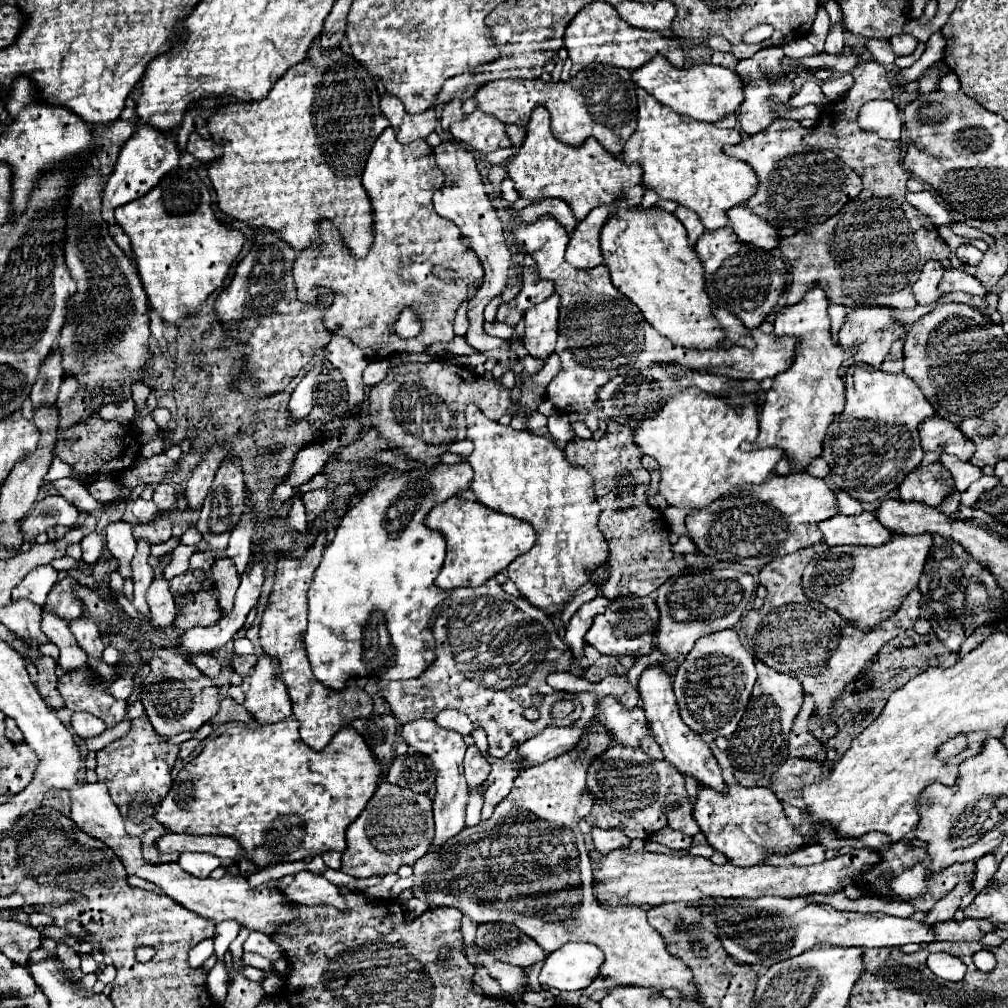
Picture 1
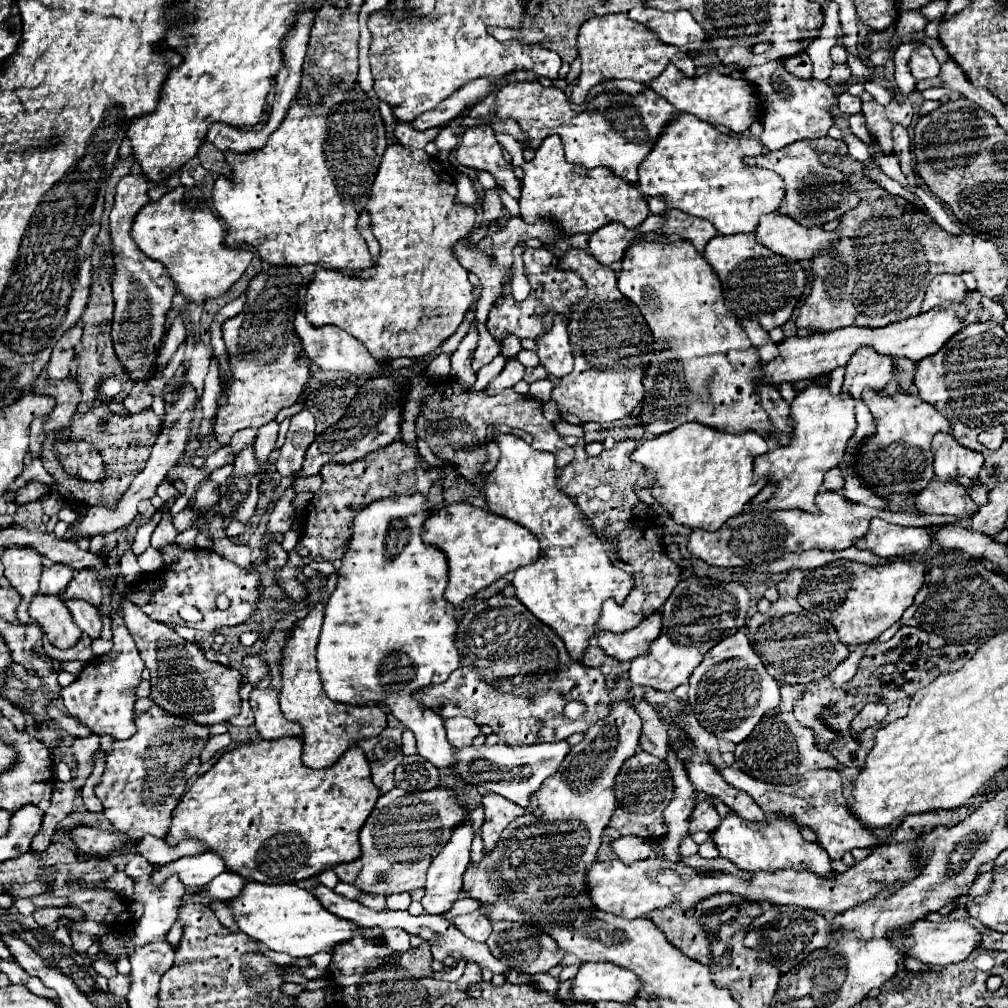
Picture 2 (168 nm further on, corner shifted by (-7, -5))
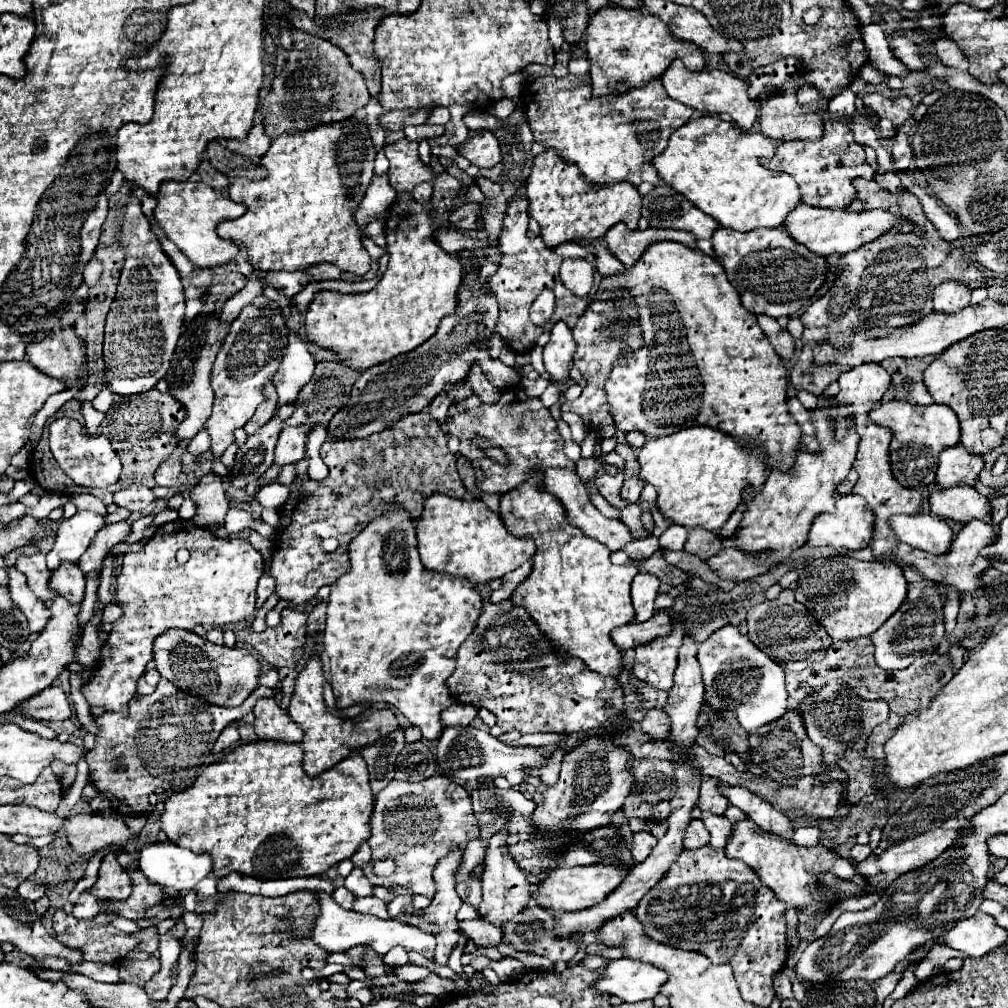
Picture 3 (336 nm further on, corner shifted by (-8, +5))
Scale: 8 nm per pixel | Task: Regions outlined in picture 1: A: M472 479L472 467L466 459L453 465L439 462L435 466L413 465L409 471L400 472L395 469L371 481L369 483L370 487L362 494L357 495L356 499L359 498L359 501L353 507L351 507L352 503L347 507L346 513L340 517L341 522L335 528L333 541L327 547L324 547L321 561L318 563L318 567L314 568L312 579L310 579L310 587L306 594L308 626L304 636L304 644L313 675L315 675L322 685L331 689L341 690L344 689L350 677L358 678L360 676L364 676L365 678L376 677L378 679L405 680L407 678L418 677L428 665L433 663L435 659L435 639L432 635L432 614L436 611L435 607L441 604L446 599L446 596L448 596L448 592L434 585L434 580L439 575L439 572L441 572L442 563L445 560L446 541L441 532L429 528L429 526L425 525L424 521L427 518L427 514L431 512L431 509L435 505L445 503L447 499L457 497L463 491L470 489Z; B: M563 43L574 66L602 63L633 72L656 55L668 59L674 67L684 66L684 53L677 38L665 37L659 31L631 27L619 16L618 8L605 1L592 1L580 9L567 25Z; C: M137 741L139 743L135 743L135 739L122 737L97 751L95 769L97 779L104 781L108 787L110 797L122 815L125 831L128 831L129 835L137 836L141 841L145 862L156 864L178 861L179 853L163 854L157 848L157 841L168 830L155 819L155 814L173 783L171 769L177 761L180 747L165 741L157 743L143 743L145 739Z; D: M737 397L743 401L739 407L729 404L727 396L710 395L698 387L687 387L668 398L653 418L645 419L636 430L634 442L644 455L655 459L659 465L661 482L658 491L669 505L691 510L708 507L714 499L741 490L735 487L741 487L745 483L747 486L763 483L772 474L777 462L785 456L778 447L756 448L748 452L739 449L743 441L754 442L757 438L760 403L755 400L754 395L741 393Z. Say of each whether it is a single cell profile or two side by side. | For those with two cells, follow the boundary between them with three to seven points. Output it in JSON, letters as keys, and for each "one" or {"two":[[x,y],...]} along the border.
{"A":"one","B":"one","C":"one","D":"one"}

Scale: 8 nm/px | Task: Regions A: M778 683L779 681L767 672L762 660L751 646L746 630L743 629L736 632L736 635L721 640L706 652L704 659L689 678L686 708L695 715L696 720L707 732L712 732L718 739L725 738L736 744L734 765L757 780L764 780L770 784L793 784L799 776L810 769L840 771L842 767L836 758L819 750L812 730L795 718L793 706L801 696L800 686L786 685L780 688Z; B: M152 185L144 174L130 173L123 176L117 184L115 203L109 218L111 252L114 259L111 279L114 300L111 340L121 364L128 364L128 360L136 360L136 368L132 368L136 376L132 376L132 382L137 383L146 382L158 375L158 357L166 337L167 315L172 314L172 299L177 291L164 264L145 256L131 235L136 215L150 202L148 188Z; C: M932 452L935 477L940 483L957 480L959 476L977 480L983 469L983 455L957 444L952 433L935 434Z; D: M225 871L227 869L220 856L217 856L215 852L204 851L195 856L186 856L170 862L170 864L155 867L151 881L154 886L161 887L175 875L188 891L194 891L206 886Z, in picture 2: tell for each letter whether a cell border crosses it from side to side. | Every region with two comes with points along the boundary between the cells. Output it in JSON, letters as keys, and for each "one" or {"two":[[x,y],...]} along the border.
{"A":{"two":[[781,688],[778,705],[773,710],[768,711],[749,734],[736,745]]},"B":"one","C":"one","D":"one"}

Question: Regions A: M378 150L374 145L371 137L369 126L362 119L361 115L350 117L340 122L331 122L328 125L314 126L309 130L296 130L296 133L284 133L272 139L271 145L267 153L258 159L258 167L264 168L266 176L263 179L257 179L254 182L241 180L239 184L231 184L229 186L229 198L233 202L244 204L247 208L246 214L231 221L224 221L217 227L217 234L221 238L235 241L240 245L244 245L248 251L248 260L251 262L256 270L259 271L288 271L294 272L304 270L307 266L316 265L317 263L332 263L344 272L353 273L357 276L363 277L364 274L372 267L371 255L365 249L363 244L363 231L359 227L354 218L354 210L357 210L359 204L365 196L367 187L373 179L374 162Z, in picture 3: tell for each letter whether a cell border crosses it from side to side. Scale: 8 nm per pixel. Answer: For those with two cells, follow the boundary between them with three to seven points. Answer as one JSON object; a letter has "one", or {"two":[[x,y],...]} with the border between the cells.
{"A":"one"}

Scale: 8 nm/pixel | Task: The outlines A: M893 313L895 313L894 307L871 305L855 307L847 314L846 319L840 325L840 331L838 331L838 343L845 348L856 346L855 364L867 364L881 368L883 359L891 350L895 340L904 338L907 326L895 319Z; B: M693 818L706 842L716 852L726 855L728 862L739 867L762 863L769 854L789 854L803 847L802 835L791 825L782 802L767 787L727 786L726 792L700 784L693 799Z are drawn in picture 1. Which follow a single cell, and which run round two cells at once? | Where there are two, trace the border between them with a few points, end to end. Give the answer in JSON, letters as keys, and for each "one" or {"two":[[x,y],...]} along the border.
{"A":"one","B":"one"}

